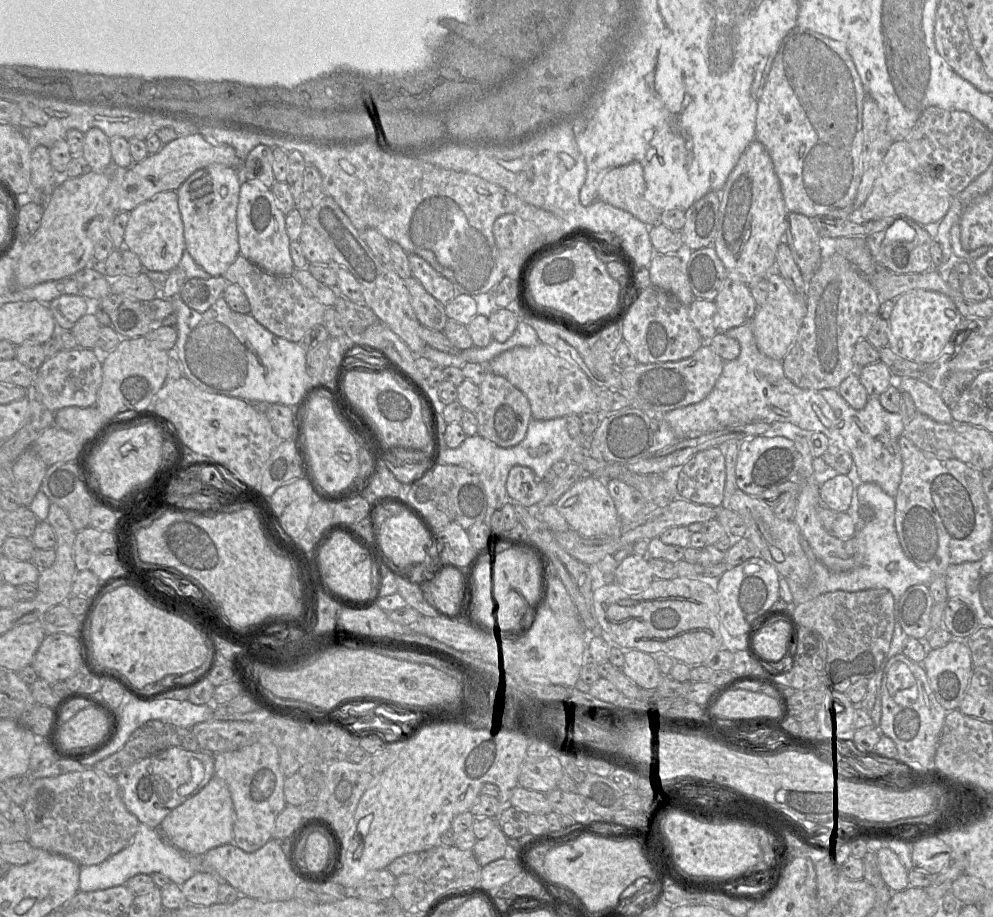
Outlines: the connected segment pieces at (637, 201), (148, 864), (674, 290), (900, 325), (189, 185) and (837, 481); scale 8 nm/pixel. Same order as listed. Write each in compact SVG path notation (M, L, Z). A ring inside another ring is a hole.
M638 162L611 169L598 188L598 199L631 213L648 226L660 222L662 211L657 210L645 198L643 168Z
M139 823L138 830L130 845L99 864L80 866L79 891L105 890L114 886L125 885L130 878L137 874L151 875L153 873L162 873L171 882L181 886L196 872L194 872L182 851L160 838L158 829Z
M656 253L648 266L653 287L662 289L676 297L683 305L694 301L687 263L674 254Z
M911 290L894 300L888 320L888 346L906 360L918 364L931 363L942 354L962 319L958 308L946 295L929 290Z
M212 164L194 172L177 190L186 251L210 276L223 276L239 253L236 213L242 178L239 169Z
M837 475L820 486L820 502L835 512L849 512L853 484L847 475Z

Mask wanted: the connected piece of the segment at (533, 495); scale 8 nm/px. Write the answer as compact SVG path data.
M516 465L509 471L506 481L506 491L510 502L520 503L522 506L536 506L546 495L548 485L538 479L534 472L525 466Z

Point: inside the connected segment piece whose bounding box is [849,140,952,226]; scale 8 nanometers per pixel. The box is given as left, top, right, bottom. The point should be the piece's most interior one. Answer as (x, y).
(903, 188)

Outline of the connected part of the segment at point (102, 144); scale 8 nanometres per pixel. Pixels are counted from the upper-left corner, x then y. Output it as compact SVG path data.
M91 128L84 134L81 155L91 171L101 172L113 169L109 138L98 128Z

